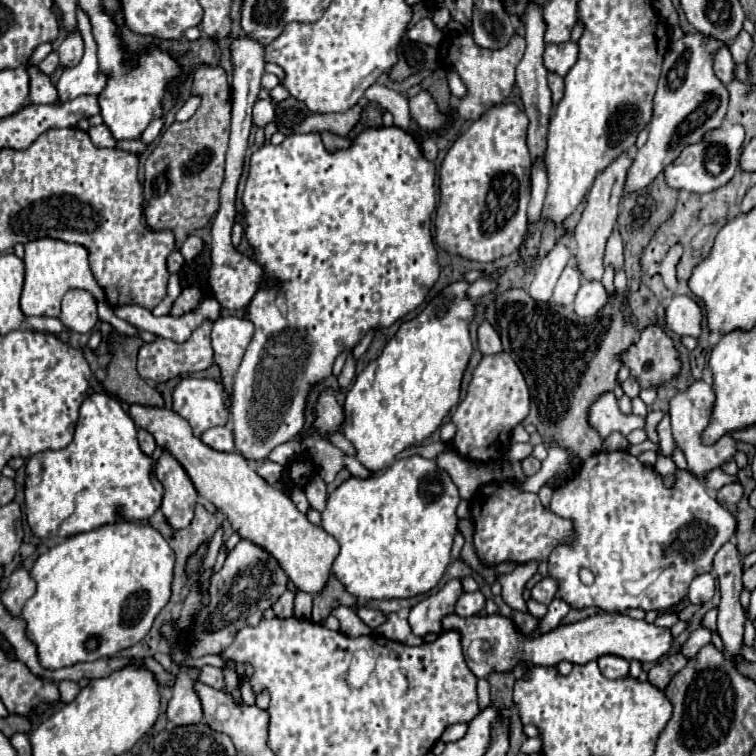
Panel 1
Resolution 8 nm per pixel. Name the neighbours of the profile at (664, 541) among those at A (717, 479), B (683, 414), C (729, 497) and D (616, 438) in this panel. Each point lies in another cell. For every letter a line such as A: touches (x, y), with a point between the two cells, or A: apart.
A: touches (707, 488)
B: touches (695, 475)
C: touches (720, 502)
D: touches (615, 449)

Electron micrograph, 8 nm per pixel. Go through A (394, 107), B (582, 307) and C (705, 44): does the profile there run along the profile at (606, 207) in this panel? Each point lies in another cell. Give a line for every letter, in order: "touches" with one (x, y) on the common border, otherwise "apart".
A: apart
B: touches (591, 280)
C: touches (626, 174)

